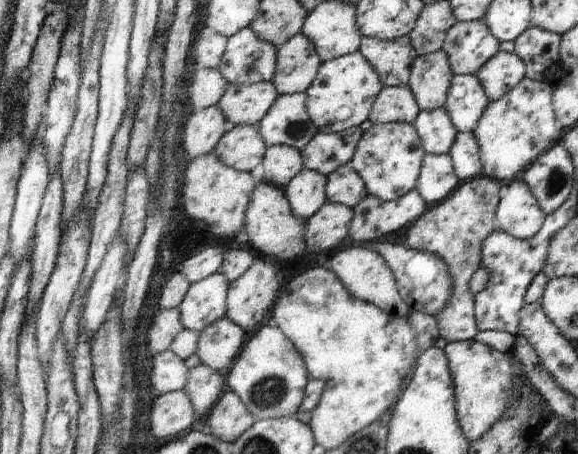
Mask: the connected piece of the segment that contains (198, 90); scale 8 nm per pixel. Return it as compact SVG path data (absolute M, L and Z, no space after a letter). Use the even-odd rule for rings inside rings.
M195 67L191 85L186 89L194 111L216 106L228 86L217 68Z

